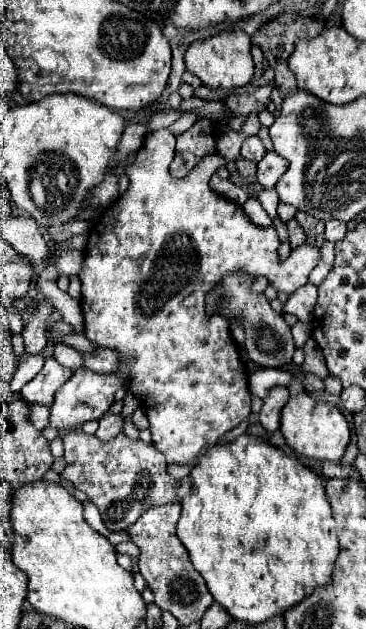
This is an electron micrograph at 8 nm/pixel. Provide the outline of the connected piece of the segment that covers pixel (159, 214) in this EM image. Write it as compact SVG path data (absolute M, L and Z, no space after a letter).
M167 128L147 134L135 162L125 168L131 170L131 186L115 200L89 234L85 264L79 274L83 286L81 310L85 318L85 336L95 346L113 348L121 360L121 368L113 374L97 374L87 368L77 370L59 388L59 394L55 394L49 424L57 430L75 430L87 420L99 420L109 410L115 390L133 386L133 394L147 414L153 446L165 454L167 462L187 464L197 458L203 446L217 442L251 412L251 394L245 386L247 376L237 344L223 316L213 314L205 320L205 294L221 282L225 274L237 272L249 274L251 278L265 276L269 286L277 292L293 294L307 282L311 270L317 266L319 246L303 244L293 248L289 258L281 262L275 226L255 226L239 204L209 188L211 174L223 166L225 160L217 154L207 154L201 168L195 168L185 178L177 180L169 174L173 148L175 136Z

